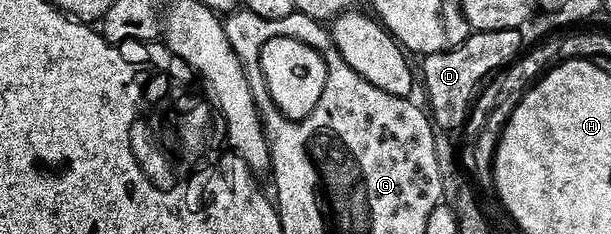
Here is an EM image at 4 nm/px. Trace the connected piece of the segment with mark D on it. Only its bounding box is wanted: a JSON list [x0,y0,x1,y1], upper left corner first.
[419,29,522,132]

